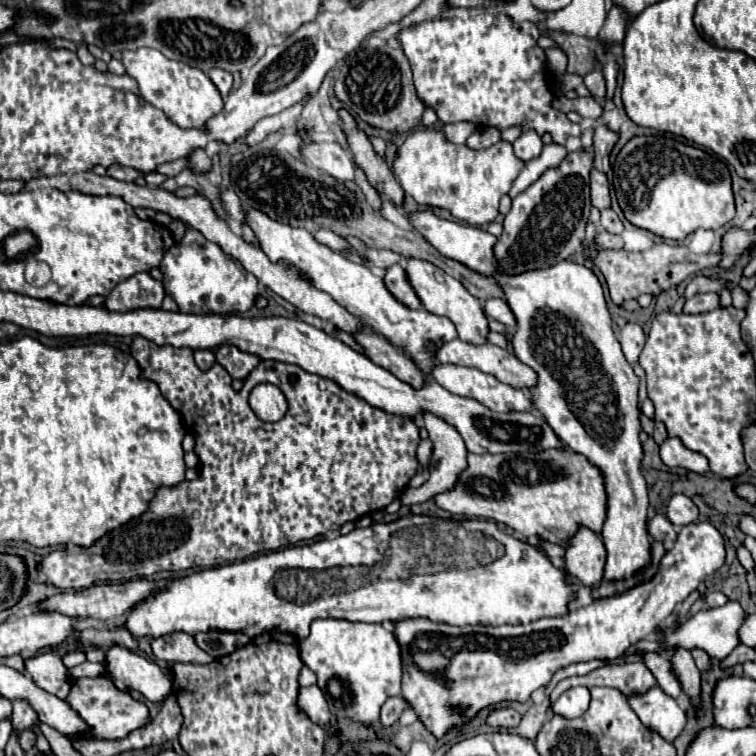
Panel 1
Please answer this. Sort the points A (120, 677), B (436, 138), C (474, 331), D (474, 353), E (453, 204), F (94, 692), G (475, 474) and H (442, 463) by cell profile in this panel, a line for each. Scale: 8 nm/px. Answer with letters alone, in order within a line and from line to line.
A
B E
C
D
F
G
H

